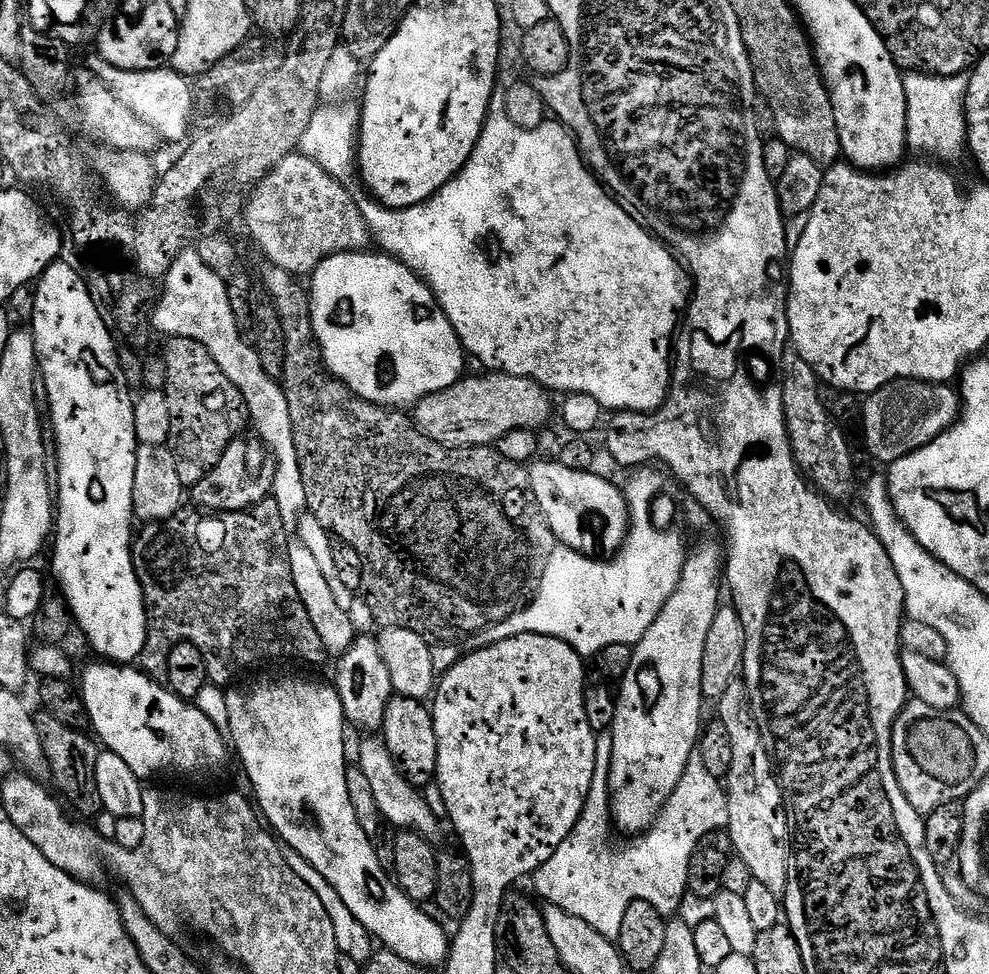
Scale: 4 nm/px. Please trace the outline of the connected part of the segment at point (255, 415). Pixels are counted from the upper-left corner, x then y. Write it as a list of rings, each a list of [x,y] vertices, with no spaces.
[[[189,250],[170,266],[163,277],[164,294],[160,302],[155,303],[151,315],[152,327],[167,338],[186,338],[194,342],[202,342],[206,350],[210,350],[210,358],[218,362],[222,374],[238,386],[244,399],[247,419],[256,427],[258,435],[264,439],[266,447],[272,451],[276,459],[276,473],[270,476],[270,496],[278,502],[278,510],[282,510],[282,522],[296,526],[305,515],[308,507],[306,486],[302,482],[302,466],[298,462],[298,446],[294,446],[294,422],[290,422],[290,402],[286,402],[286,394],[281,381],[270,378],[266,370],[262,370],[262,362],[258,362],[258,354],[246,339],[240,323],[230,302],[228,286],[219,272],[210,270],[207,259],[199,256],[199,251]]]

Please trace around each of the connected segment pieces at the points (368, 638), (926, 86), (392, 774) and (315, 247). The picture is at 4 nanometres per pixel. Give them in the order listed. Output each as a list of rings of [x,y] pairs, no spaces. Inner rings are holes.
[[[360,634],[350,646],[350,650],[339,657],[340,669],[334,676],[334,685],[341,696],[344,707],[344,719],[356,728],[365,728],[365,733],[372,734],[383,729],[386,706],[394,695],[390,682],[390,670],[386,668],[380,641],[375,635]]]
[[[910,72],[904,76],[907,98],[907,142],[913,151],[932,154],[951,164],[965,156],[967,149],[967,98],[969,79],[965,75],[936,76],[927,72]]]
[[[368,736],[364,739],[366,740],[360,746],[356,764],[364,772],[372,787],[374,799],[378,804],[378,810],[382,817],[393,829],[416,832],[427,838],[429,842],[435,841],[435,838],[440,834],[440,822],[427,800],[423,797],[424,794],[413,787],[401,774],[393,761],[389,748],[381,737]]]
[[[293,154],[278,162],[276,169],[252,189],[246,200],[242,220],[248,223],[253,242],[264,251],[271,267],[297,274],[311,274],[326,258],[339,252],[358,252],[367,249],[370,244],[368,227],[358,206],[354,206],[354,198],[350,198],[348,191],[334,178],[330,178],[322,166],[303,154]]]

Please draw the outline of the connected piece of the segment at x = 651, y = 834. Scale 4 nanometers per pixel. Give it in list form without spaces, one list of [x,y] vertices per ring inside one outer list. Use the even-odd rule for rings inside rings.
[[[600,734],[596,737],[596,769],[594,782],[590,782],[590,794],[586,794],[586,806],[582,806],[582,814],[574,826],[574,830],[554,850],[542,867],[531,877],[530,883],[536,887],[535,895],[545,905],[553,904],[558,910],[566,910],[566,914],[574,914],[574,918],[582,918],[589,926],[594,926],[602,938],[616,942],[622,930],[622,922],[627,907],[635,900],[652,903],[660,913],[676,914],[688,892],[688,871],[692,855],[696,847],[713,834],[727,829],[729,822],[728,793],[725,785],[716,780],[706,770],[699,754],[694,754],[686,766],[684,776],[678,782],[674,794],[669,798],[663,811],[657,816],[655,824],[647,832],[635,838],[624,839],[618,835],[612,819],[612,799],[608,793],[608,779],[612,769],[612,737]]]

